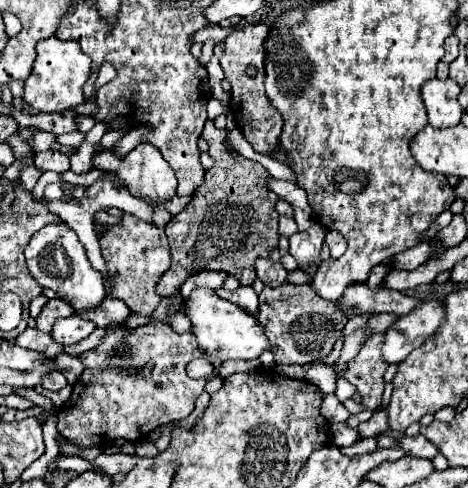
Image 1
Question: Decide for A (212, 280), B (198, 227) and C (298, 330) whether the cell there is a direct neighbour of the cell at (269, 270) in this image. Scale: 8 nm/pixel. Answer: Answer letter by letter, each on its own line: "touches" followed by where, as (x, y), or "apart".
A: apart
B: touches (255, 261)
C: touches (276, 286)

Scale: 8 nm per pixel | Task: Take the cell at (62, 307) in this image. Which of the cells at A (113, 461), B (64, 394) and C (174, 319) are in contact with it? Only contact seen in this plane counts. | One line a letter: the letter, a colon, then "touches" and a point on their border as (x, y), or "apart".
A: apart
B: apart
C: apart

